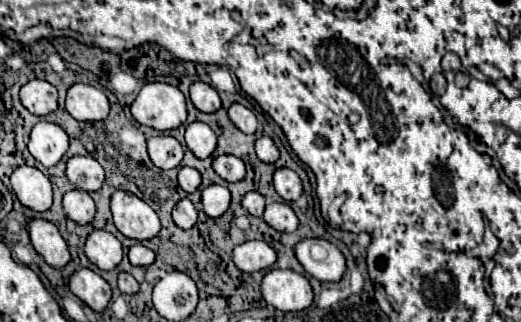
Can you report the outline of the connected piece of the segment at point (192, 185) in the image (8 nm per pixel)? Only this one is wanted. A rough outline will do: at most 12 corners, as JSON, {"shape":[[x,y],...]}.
{"shape":[[183,166],[177,182],[185,192],[195,192],[201,174],[195,168]]}

